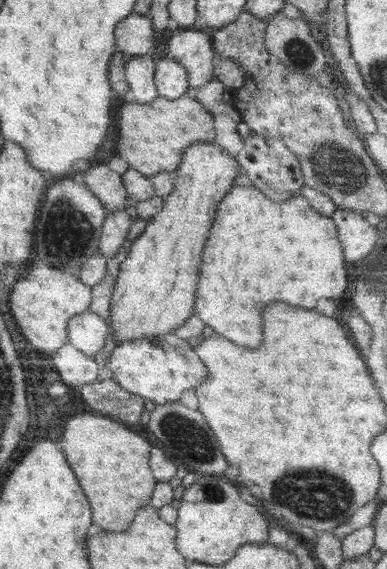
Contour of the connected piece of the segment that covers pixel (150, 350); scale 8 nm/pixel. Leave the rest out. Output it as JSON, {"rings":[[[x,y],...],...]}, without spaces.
{"rings":[[[175,333],[132,339],[118,343],[107,362],[116,379],[127,391],[146,397],[156,405],[181,402],[192,389],[195,391],[209,377],[208,365],[191,346],[189,340]]]}

